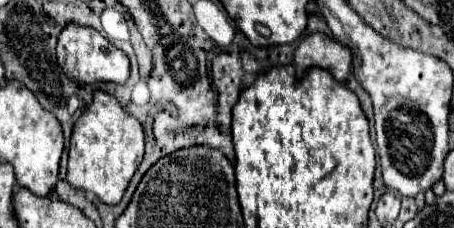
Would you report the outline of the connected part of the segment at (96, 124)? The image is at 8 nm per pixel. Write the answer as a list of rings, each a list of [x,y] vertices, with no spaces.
[[[96,91],[94,101],[74,125],[68,155],[68,183],[76,189],[92,191],[100,201],[108,205],[116,205],[120,203],[144,155],[142,125],[136,117],[120,107],[116,97],[104,91]]]

